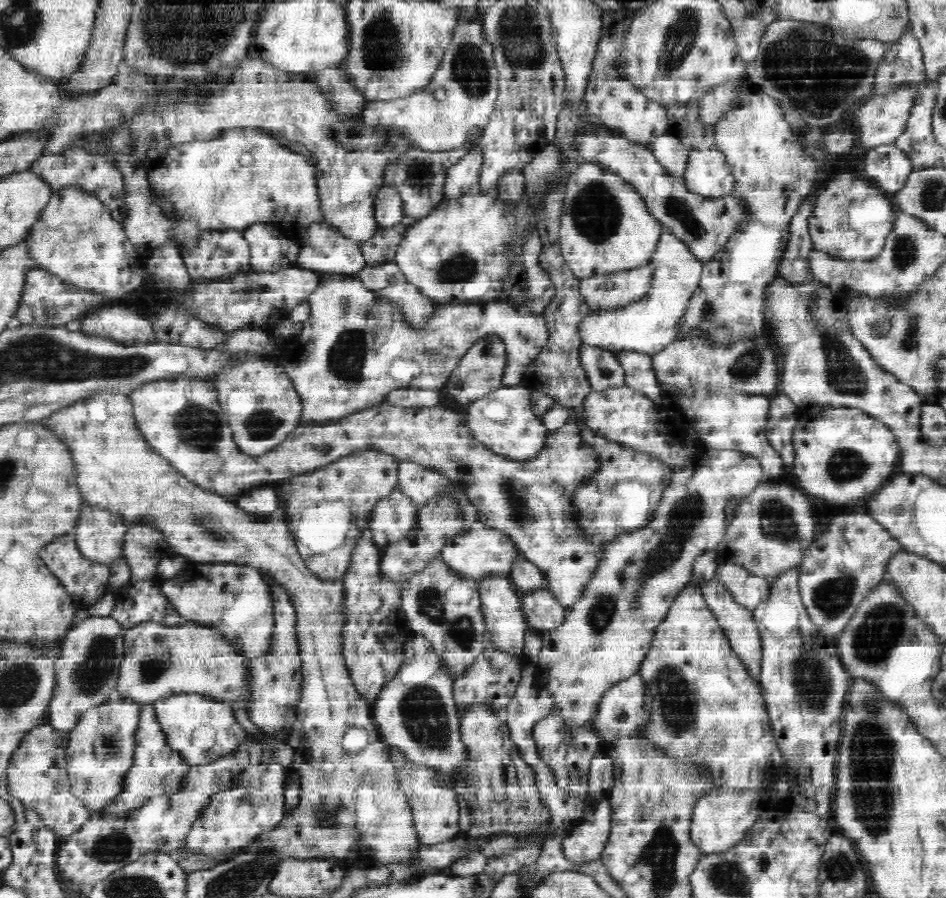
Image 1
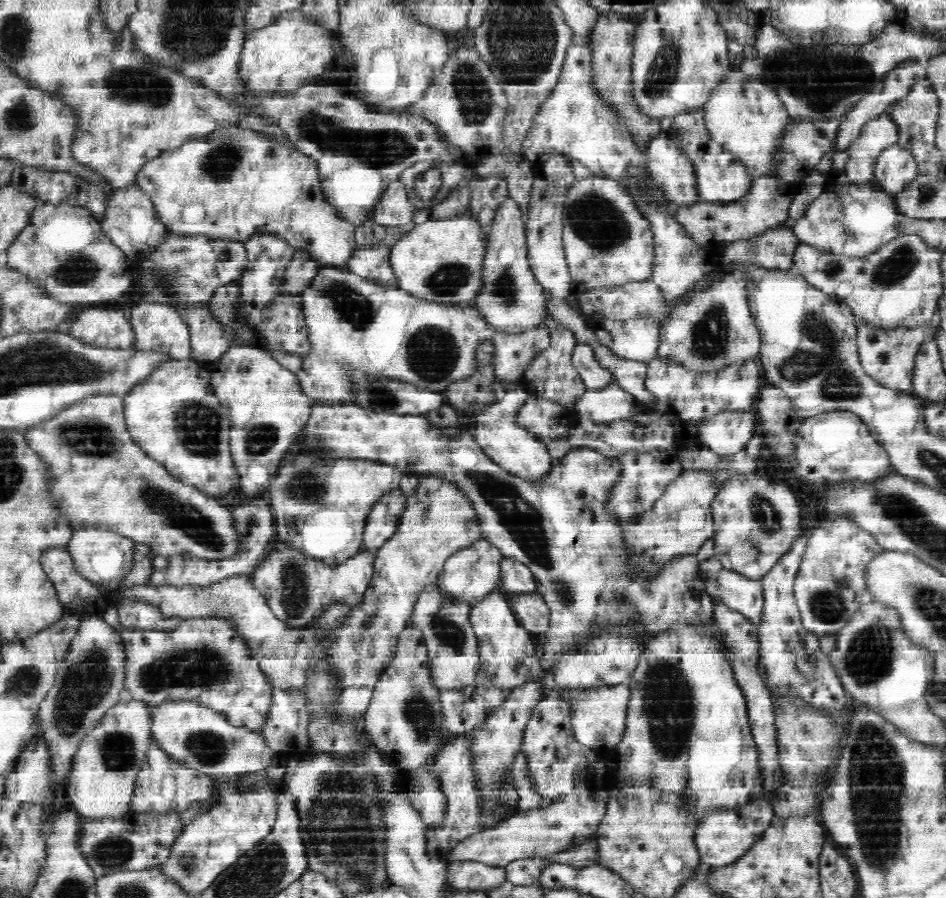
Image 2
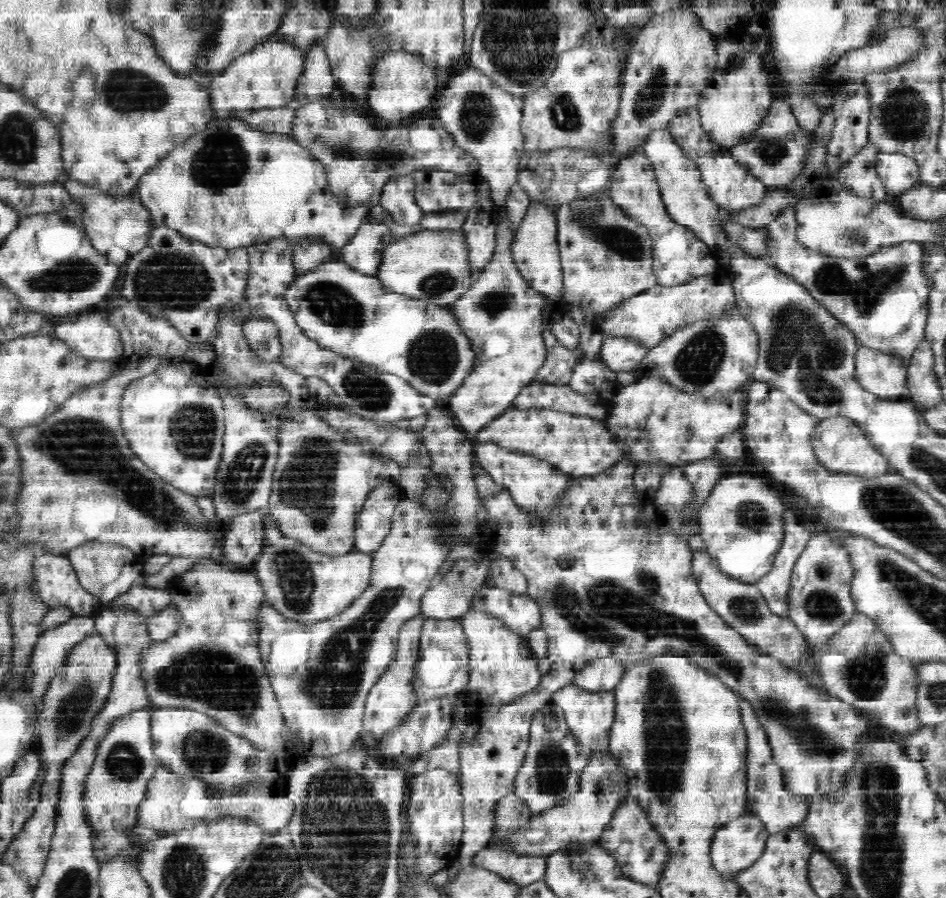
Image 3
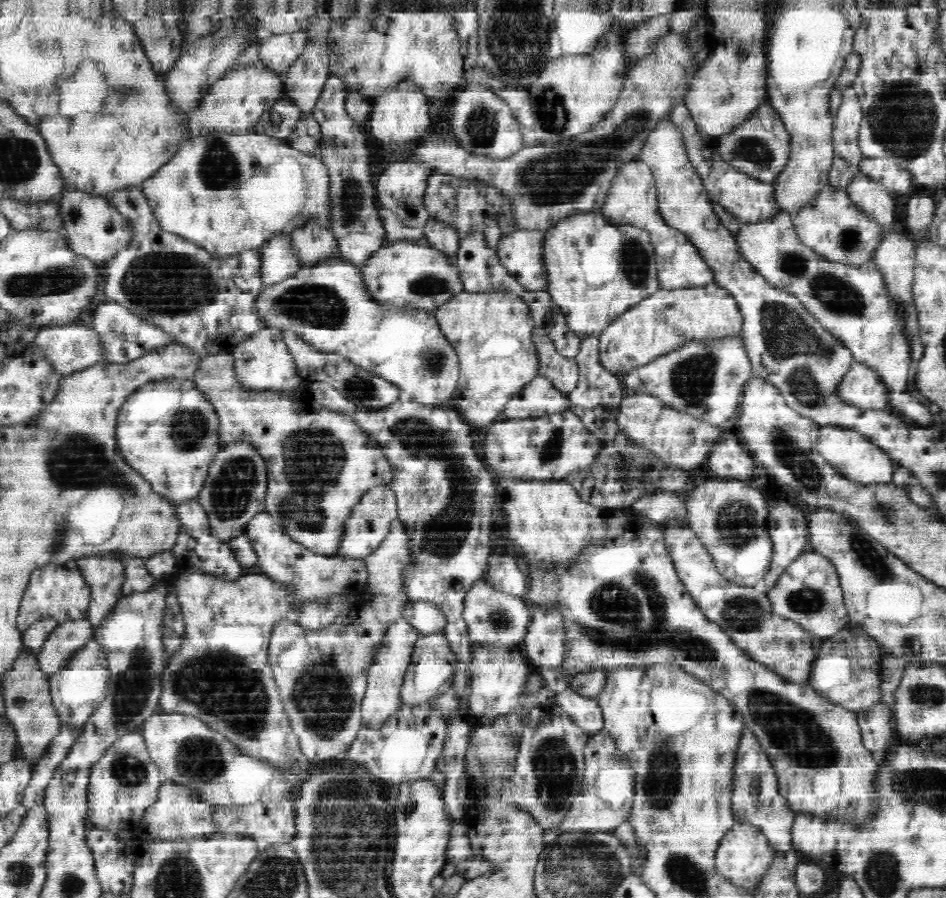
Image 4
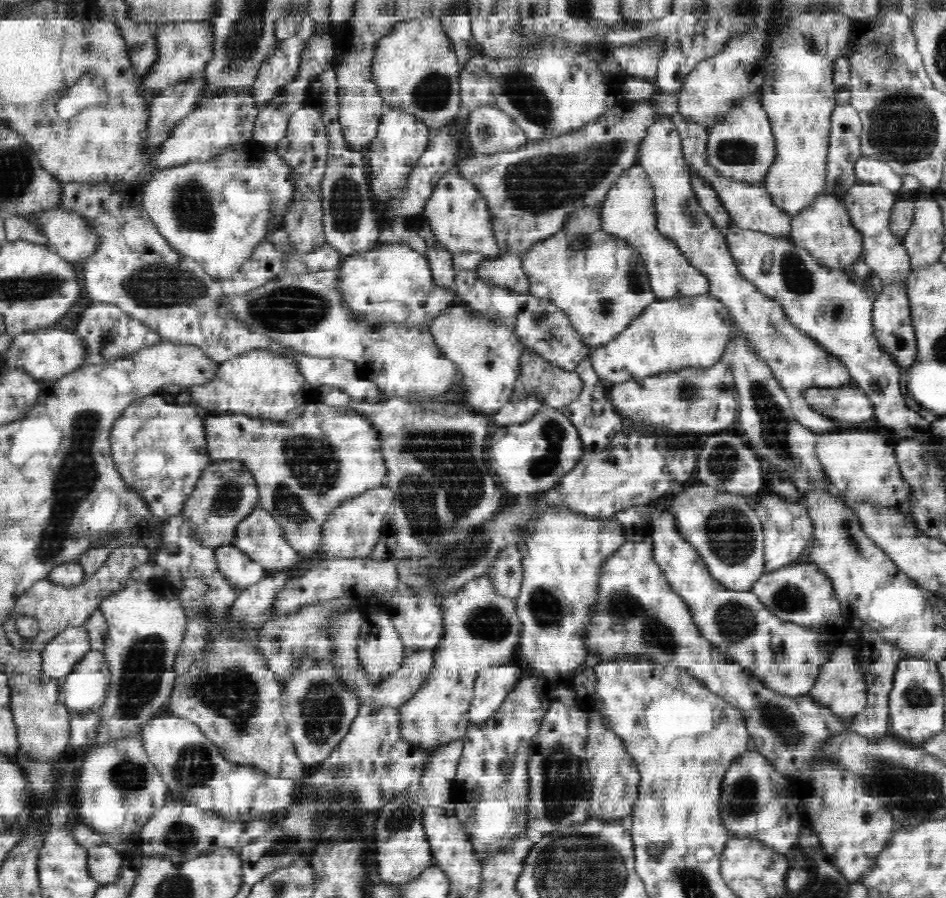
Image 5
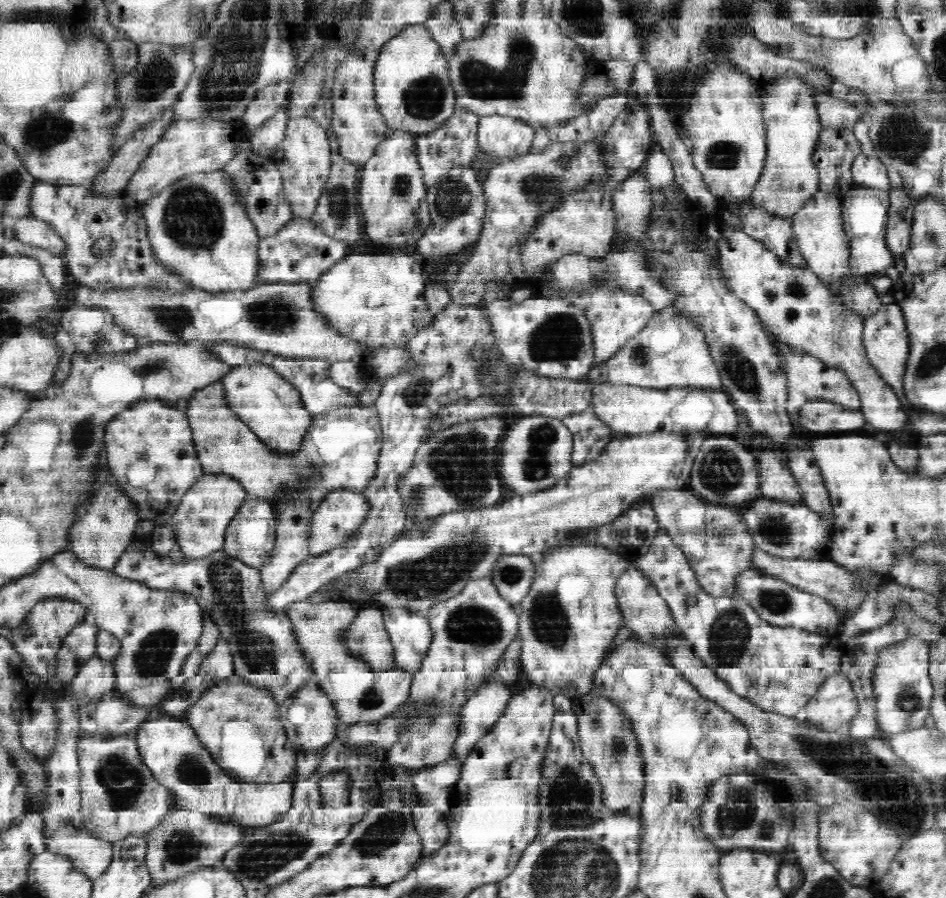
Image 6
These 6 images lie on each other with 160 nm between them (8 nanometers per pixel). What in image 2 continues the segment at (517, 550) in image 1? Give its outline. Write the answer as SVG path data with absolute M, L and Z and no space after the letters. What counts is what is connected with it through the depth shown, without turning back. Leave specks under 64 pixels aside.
M480 536L470 546L464 546L446 558L437 576L437 583L444 588L443 592L452 594L456 601L476 603L482 600L486 593L500 585L503 573L501 562L504 557L503 552L497 546L494 546L487 538Z

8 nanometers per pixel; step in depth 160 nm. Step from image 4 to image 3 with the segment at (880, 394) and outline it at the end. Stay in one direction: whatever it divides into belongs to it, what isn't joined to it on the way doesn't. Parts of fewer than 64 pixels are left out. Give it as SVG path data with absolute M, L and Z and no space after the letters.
M860 343L855 360L858 379L870 393L882 398L902 398L902 392L907 391L907 365L902 355Z

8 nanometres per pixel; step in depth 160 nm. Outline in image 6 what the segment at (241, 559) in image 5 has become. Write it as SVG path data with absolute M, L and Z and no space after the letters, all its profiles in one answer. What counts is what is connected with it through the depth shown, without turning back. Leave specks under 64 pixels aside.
M132 544L120 557L112 571L124 579L138 581L152 588L175 589L192 596L200 606L207 608L214 615L221 634L231 640L235 673L249 678L254 686L263 686L270 690L280 704L300 690L300 687L317 682L315 668L305 654L305 650L299 645L295 624L285 611L278 614L266 612L264 600L266 600L267 592L260 569L242 562L239 558L234 558L225 549L215 550L208 556L185 563L174 563L166 555L156 555L149 546L147 549L138 551Z

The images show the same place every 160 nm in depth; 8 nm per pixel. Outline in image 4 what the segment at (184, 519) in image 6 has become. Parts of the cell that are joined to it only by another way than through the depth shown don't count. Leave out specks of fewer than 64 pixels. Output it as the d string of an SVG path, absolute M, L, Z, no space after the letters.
M236 438L222 444L209 470L203 491L197 498L208 512L212 534L228 542L242 534L255 514L266 510L268 492L268 467L264 455L247 438Z

